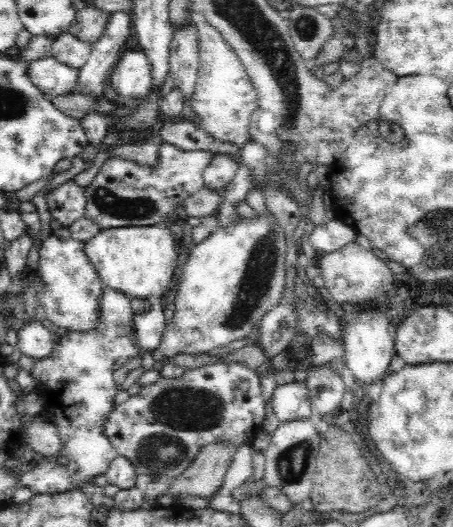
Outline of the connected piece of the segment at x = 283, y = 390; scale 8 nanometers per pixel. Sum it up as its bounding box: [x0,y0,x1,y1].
[271,381,313,422]

